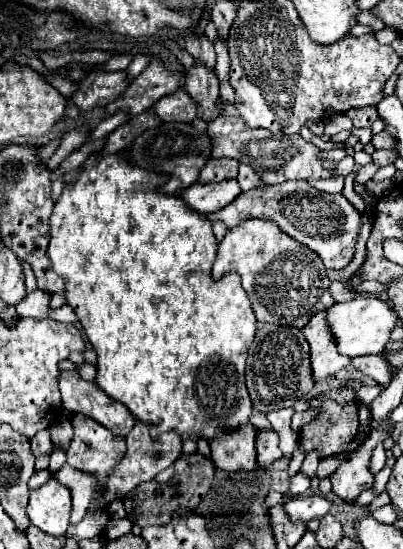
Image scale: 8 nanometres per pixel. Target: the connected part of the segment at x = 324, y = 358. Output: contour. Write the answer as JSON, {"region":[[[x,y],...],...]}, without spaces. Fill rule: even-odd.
{"region":[[[320,310],[310,318],[310,322],[302,328],[308,344],[310,344],[310,358],[312,358],[312,376],[314,380],[324,380],[338,370],[346,368],[350,364],[350,356],[344,356],[338,352],[336,338],[330,332],[330,326],[326,322],[326,312]]]}

